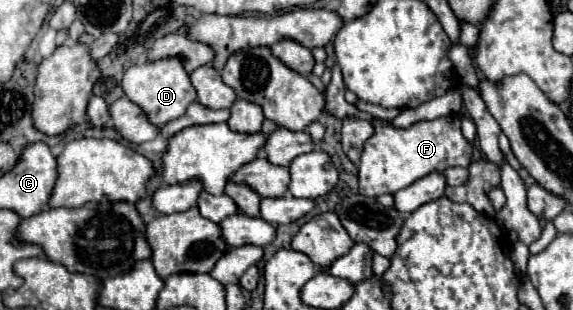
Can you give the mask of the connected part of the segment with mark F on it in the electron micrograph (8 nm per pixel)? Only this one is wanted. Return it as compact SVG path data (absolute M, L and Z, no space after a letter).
M459 115L437 117L431 121L417 121L411 127L393 127L389 121L375 119L375 133L365 141L359 163L359 193L377 197L395 193L413 181L447 167L467 167L471 163L473 145L463 137Z

